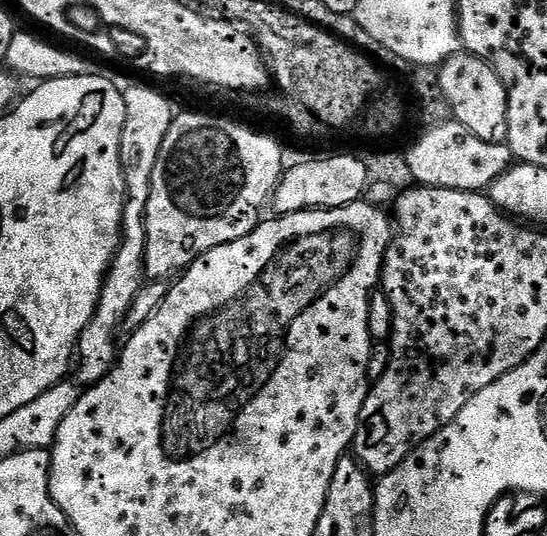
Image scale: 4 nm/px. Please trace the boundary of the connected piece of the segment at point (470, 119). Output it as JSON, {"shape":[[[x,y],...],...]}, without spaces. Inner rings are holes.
{"shape":[[[460,53],[449,57],[438,68],[439,85],[443,98],[447,100],[450,114],[465,125],[471,134],[481,137],[481,141],[506,143],[509,121],[507,120],[508,84],[499,78],[486,59]]]}

